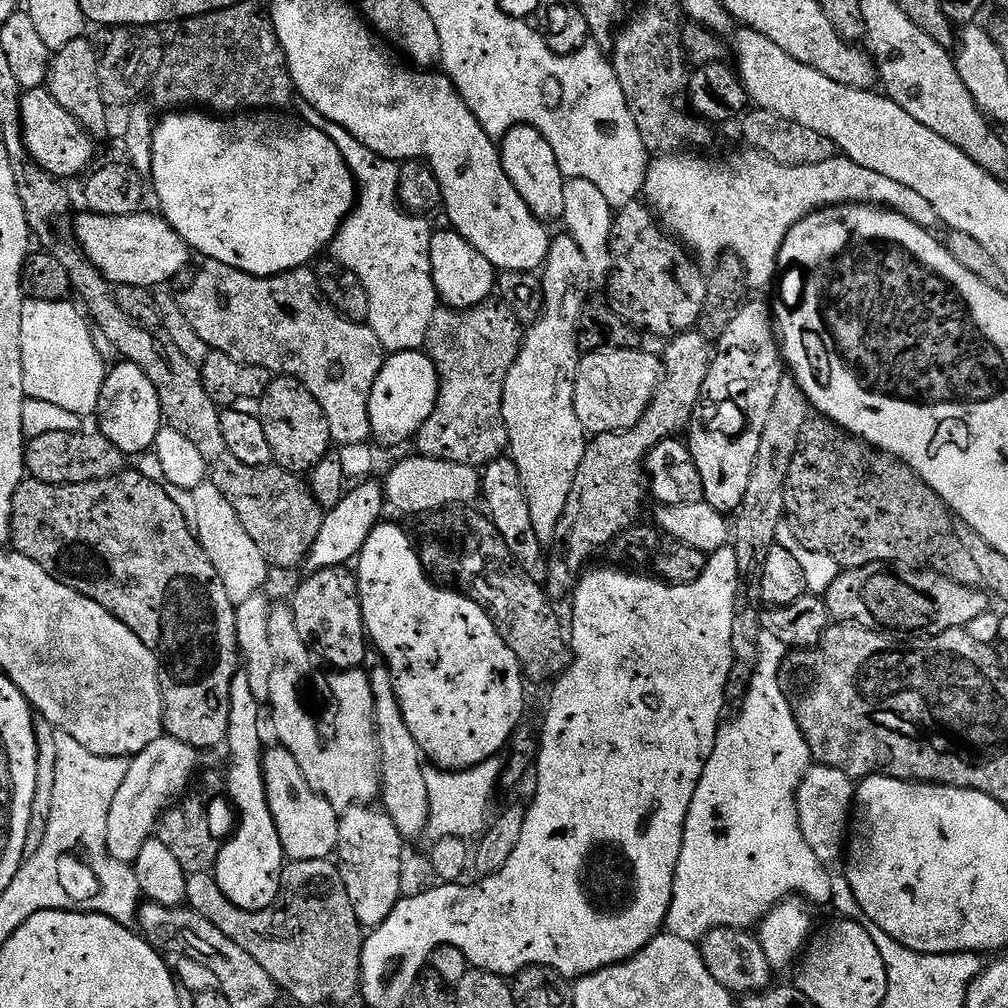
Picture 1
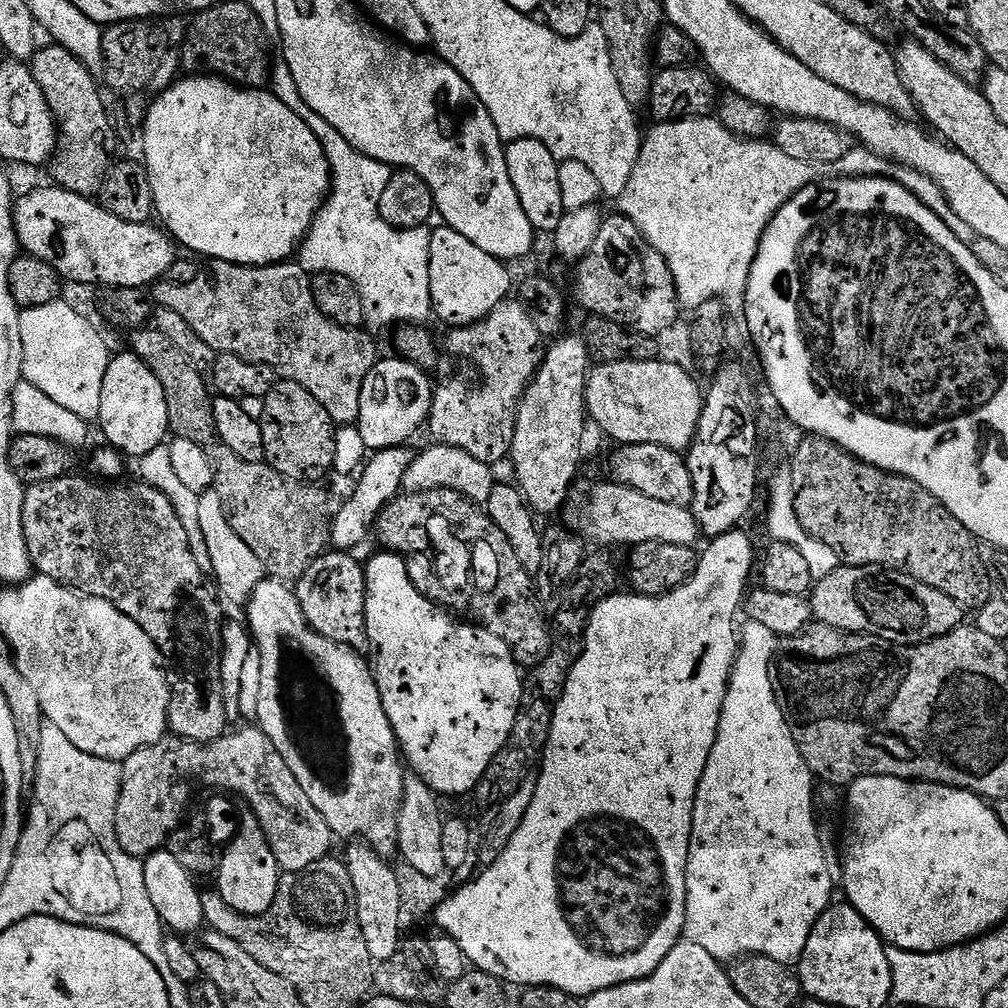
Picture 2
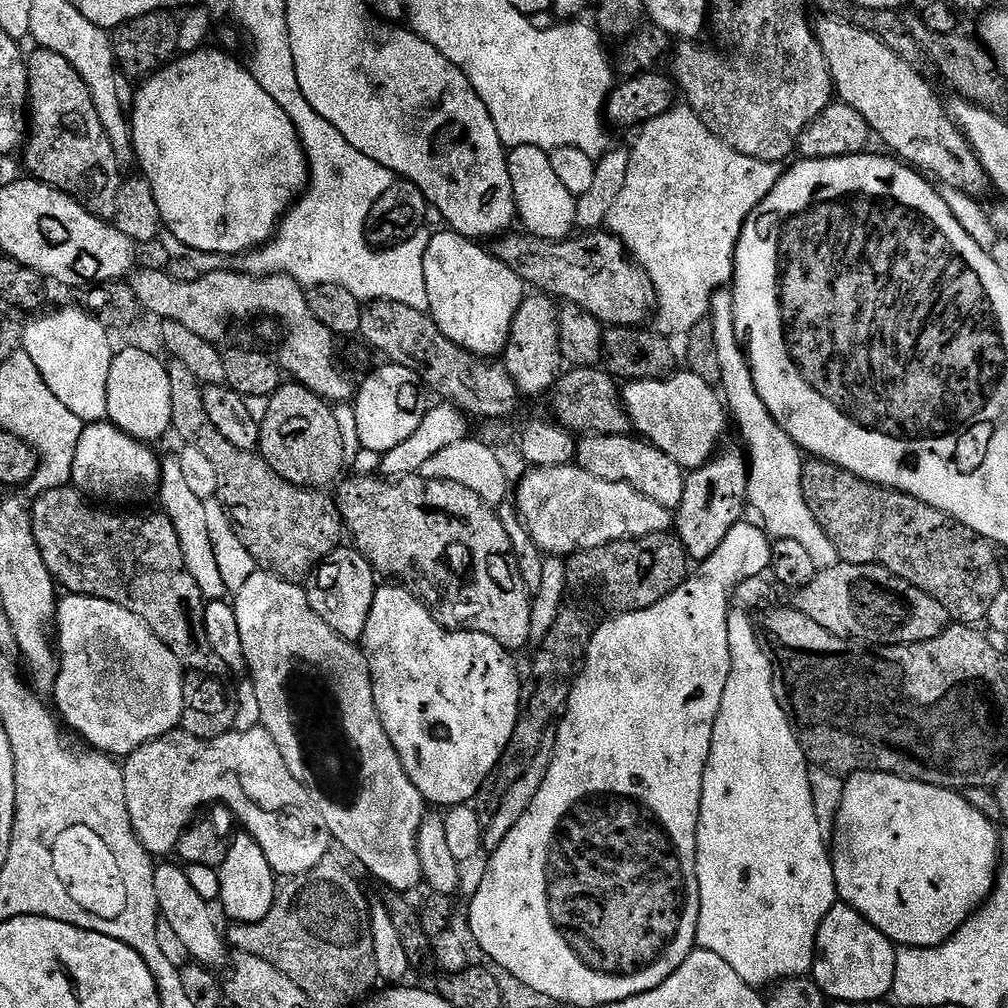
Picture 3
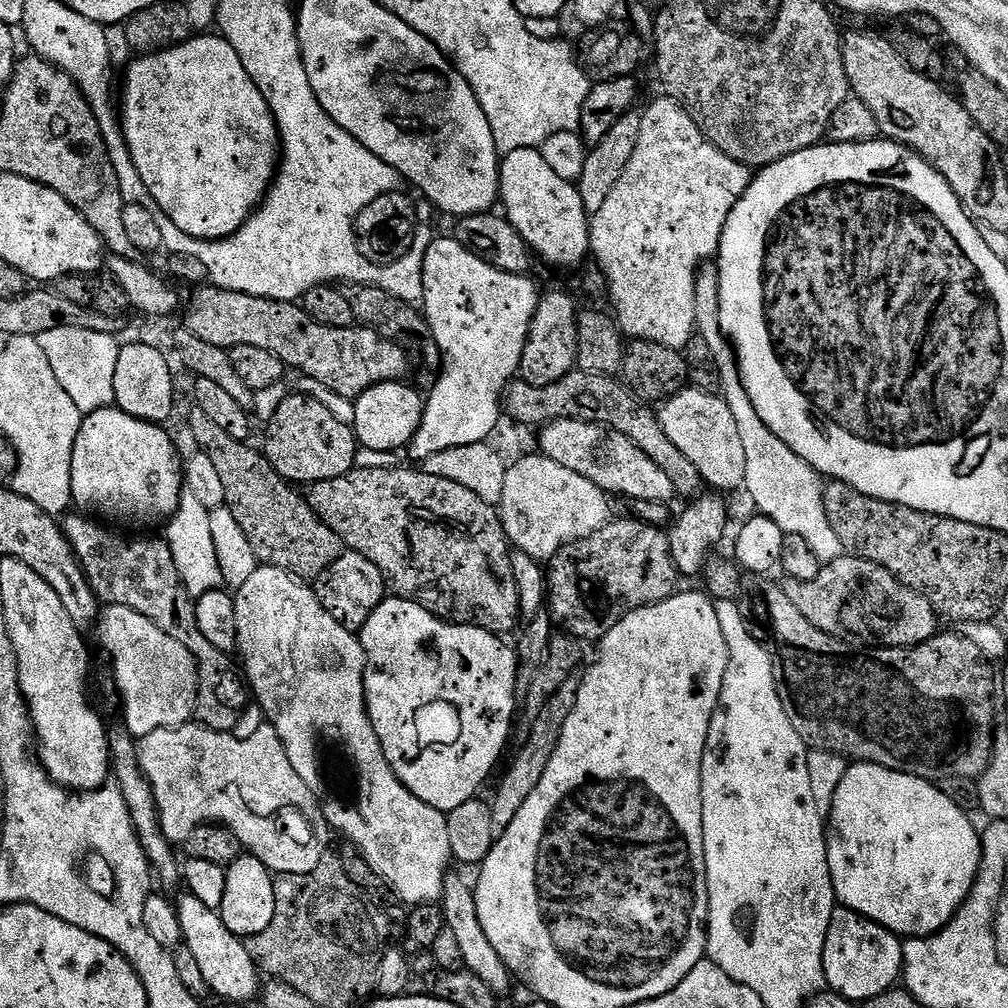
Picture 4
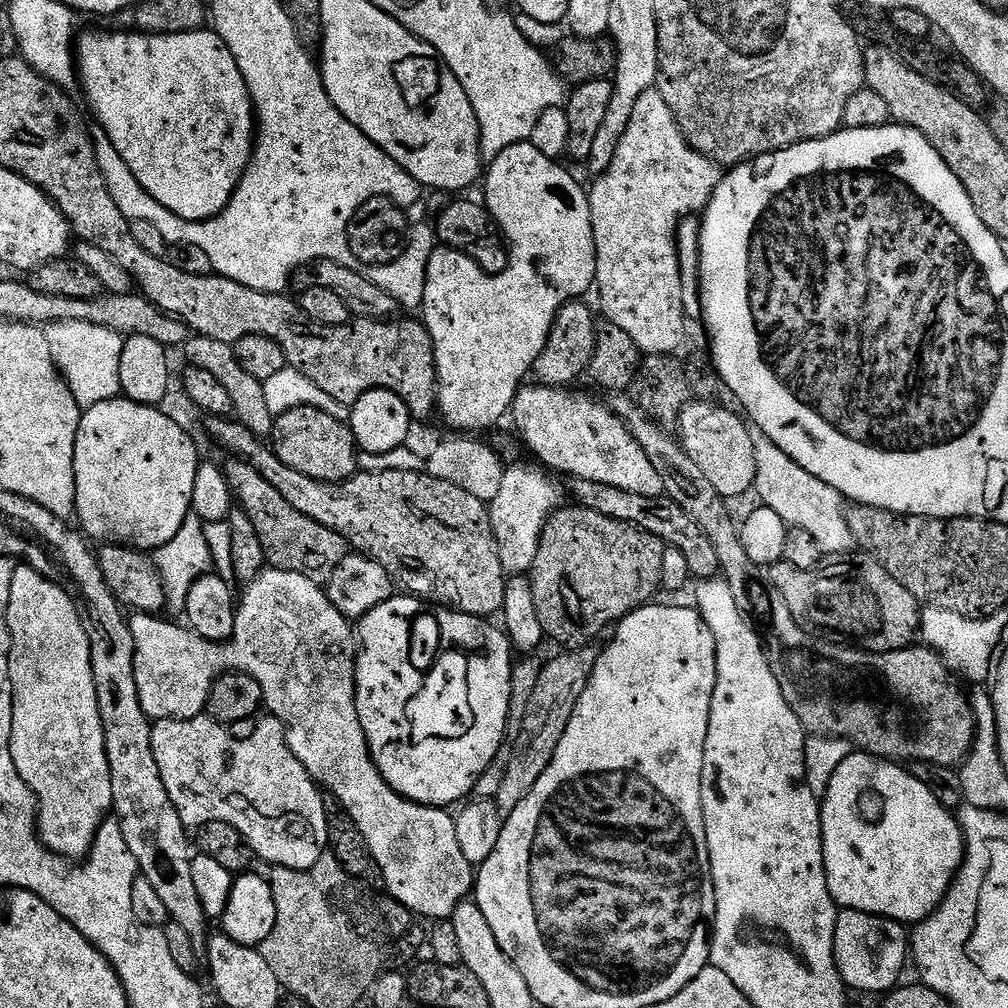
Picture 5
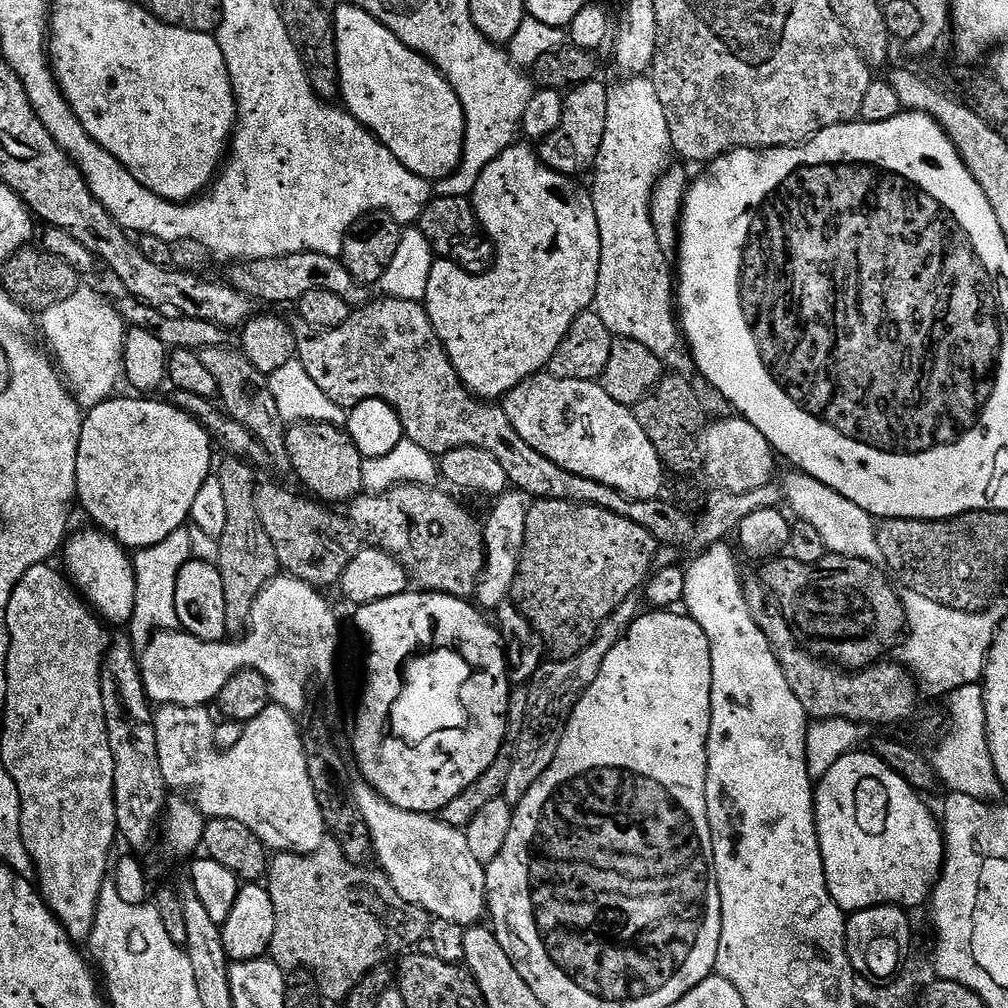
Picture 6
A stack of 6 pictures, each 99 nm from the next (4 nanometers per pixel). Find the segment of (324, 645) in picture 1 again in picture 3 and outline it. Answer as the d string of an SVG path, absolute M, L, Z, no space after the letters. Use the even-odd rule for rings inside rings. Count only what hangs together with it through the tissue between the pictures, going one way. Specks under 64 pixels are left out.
M341 546L325 558L315 573L308 577L306 581L308 601L314 614L318 614L318 618L322 618L322 622L326 622L330 630L337 632L343 640L360 642L364 639L370 610L374 606L378 587L376 579L378 579L376 569L362 553L356 551L355 547Z

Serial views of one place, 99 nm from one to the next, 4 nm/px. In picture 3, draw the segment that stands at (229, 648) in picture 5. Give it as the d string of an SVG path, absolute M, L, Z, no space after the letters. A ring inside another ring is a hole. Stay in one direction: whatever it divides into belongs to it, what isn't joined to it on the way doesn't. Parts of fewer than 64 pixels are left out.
M256 571L246 582L246 586L242 586L242 590L235 593L234 607L242 630L246 672L250 677L250 681L257 688L259 709L261 711L260 723L268 731L270 738L274 738L278 750L282 750L282 758L286 758L286 766L290 770L290 774L294 774L294 778L298 778L300 785L310 794L310 802L314 802L314 806L318 806L318 814L322 814L322 822L326 822L333 841L337 845L341 844L370 875L377 876L385 884L383 886L385 889L401 894L408 894L419 889L422 884L422 877L420 875L416 839L426 815L426 801L424 795L418 790L418 786L414 786L414 782L410 782L410 778L398 758L398 750L394 750L394 746L382 726L374 702L372 672L368 669L367 655L353 641L343 640L337 632L330 630L330 626L326 626L326 622L322 622L322 618L318 618L318 614L314 614L314 610L308 601L308 593L301 585L291 584L289 580L283 580L282 577L276 576L272 572ZM68 594L56 605L54 628L58 633L58 671L54 689L54 697L56 696L56 706L54 704L54 708L58 713L59 719L65 725L68 723L88 743L85 745L89 749L103 752L105 756L113 758L127 758L134 748L141 748L142 745L154 742L158 738L167 736L180 728L180 720L184 716L186 703L185 669L182 667L180 659L152 633L150 626L146 626L146 622L142 622L142 618L138 618L134 614L130 614L130 610L126 610L114 602L106 602L102 598Z

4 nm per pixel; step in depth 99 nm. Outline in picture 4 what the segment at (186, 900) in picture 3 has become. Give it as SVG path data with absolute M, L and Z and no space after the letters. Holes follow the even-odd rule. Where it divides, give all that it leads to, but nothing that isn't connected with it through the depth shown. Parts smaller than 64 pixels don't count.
M184 894L181 900L177 899L175 906L178 922L182 922L186 947L190 950L190 954L194 954L198 967L206 978L209 993L213 997L221 996L232 1004L244 1004L255 996L257 999L262 992L262 973L256 967L254 958L250 958L244 940L226 930L219 911L209 908L191 894Z

